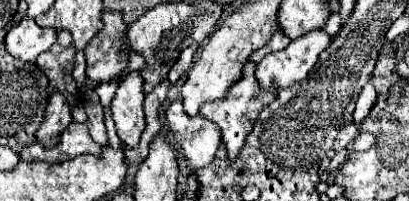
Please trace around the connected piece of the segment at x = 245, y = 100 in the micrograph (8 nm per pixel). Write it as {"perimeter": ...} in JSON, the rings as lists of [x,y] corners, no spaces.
{"perimeter":[[[246,63],[244,65],[244,75],[242,79],[228,91],[228,95],[222,101],[214,101],[214,103],[204,103],[200,107],[200,115],[212,123],[216,123],[220,127],[220,135],[222,135],[222,143],[226,145],[228,151],[228,159],[234,161],[240,153],[240,149],[246,143],[246,137],[252,131],[254,121],[258,119],[258,113],[270,105],[274,101],[274,93],[262,93],[262,89],[258,87],[258,81],[254,77],[254,63]]]}

